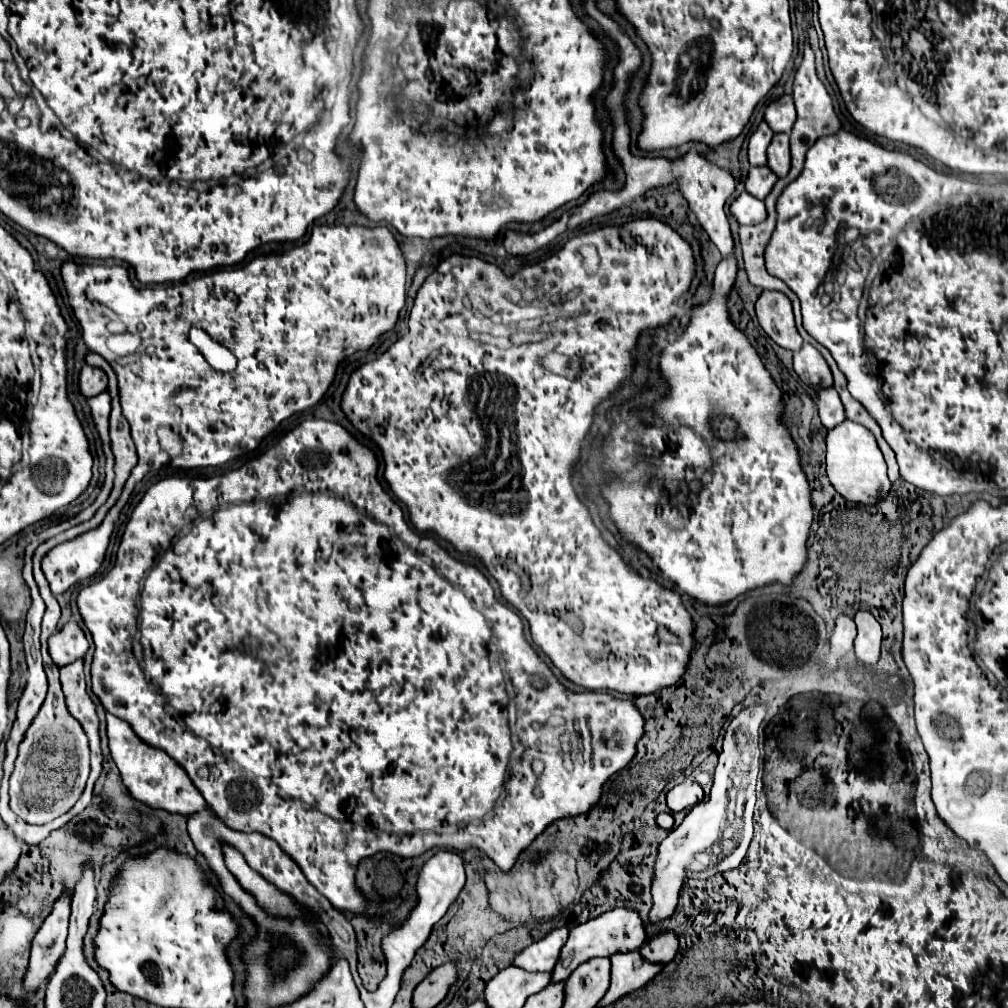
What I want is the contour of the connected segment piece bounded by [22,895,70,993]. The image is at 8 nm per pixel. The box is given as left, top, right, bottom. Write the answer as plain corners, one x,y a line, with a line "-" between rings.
64,895
56,901
54,911
46,917
38,935
32,941
28,971
22,979
22,989
36,993
40,985
54,973
62,953
64,941
68,935
68,917
70,917
70,895

